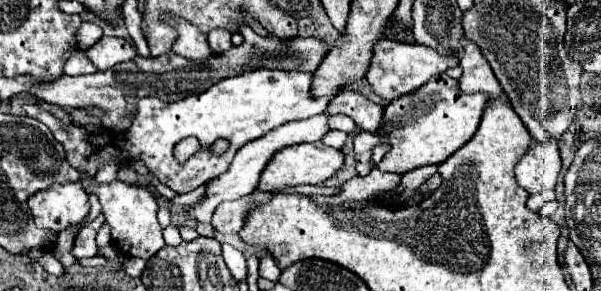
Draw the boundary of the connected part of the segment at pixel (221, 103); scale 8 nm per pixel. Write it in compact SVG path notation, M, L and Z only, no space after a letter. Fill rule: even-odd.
M254 68L230 78L224 78L210 86L202 94L192 94L184 100L162 104L158 98L144 98L138 102L138 114L132 122L132 126L126 132L110 132L104 130L104 134L84 134L78 126L68 126L62 128L52 114L46 110L38 110L34 104L24 106L24 112L28 116L38 118L44 122L54 138L64 146L68 160L72 166L82 170L85 176L94 177L98 168L108 162L110 158L120 158L120 160L142 160L148 170L166 186L170 186L174 192L184 194L200 184L206 184L212 178L218 178L224 174L234 158L234 154L246 144L252 142L266 132L274 130L276 126L294 122L294 120L304 120L316 114L322 114L330 100L338 94L328 94L314 98L312 96L312 72L298 72L298 70L280 70L280 68ZM196 136L198 142L202 144L202 150L198 150L194 156L190 156L184 164L178 164L172 156L172 148L176 142ZM226 138L230 142L230 148L222 156L212 156L208 154L208 146L218 140Z

